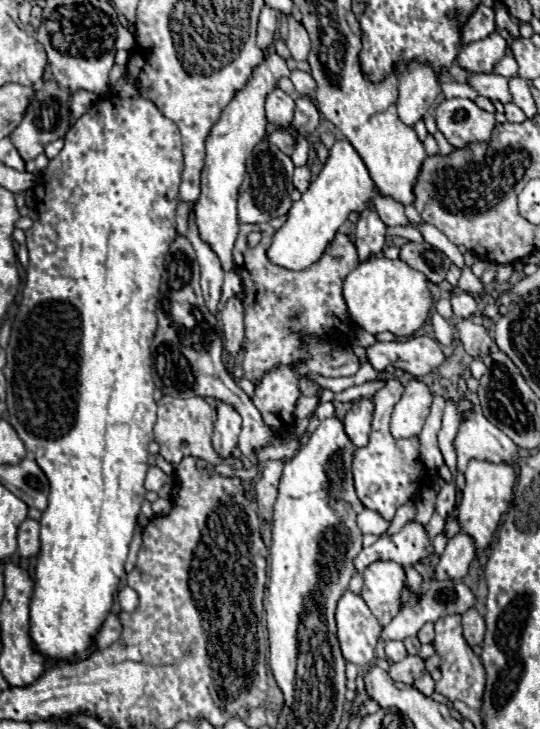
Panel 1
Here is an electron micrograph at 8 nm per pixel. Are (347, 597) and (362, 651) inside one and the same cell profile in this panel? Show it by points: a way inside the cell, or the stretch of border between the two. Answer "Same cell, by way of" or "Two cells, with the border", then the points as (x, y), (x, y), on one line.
Same cell, by way of (348, 630)

